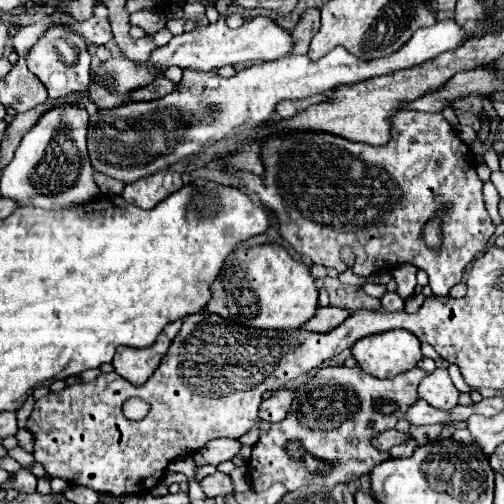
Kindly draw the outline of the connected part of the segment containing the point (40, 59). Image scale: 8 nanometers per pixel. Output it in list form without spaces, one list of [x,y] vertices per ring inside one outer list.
[[[54,26],[46,30],[46,34],[28,52],[26,62],[28,62],[28,68],[46,86],[50,98],[60,98],[90,86],[90,54],[88,54],[86,42],[80,34],[64,26]]]

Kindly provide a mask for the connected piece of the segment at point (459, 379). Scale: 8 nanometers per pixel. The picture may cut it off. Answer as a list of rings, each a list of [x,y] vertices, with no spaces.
[[[449,364],[448,366],[449,375],[453,384],[456,386],[458,391],[460,392],[470,392],[470,387],[465,383],[460,369],[455,364]]]

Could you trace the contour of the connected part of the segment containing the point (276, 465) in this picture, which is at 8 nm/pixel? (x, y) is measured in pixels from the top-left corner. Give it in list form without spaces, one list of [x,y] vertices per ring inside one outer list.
[[[358,366],[318,370],[296,392],[296,400],[286,420],[272,424],[252,448],[248,460],[252,488],[262,492],[274,482],[282,482],[288,490],[298,490],[308,484],[334,488],[370,474],[376,464],[390,458],[388,452],[380,452],[372,446],[372,438],[394,428],[406,410],[418,400],[416,388],[422,378],[424,370],[420,368],[412,368],[386,380],[374,378]]]

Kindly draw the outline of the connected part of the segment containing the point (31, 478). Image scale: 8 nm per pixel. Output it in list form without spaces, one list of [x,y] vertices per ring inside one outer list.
[[[18,470],[8,480],[8,488],[16,488],[18,492],[36,492],[36,476],[30,470]]]

